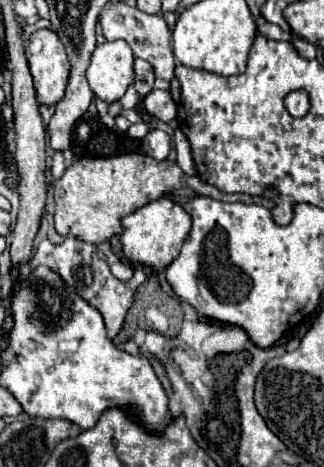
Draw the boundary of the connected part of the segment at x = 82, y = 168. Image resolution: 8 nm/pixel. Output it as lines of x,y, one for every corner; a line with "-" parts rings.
125,153
117,157
81,157
77,159
65,175
53,183
55,187
55,229
59,235
75,235
81,241
99,245
103,241
109,241
113,235
119,235
123,231
121,219
129,213
137,211
139,207
161,199
163,195
169,197
179,187
189,187
201,195
209,195
217,201
241,201
241,203
253,203
255,197
243,195
243,193
223,193
213,185
201,183
195,175
185,175
181,167
175,161
155,161
149,155
141,153

